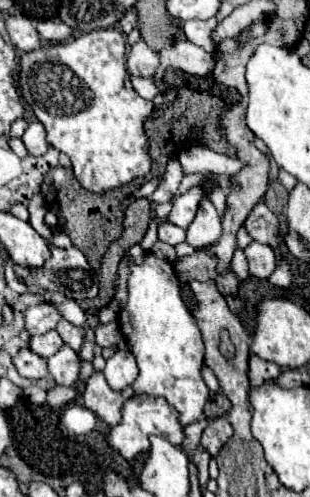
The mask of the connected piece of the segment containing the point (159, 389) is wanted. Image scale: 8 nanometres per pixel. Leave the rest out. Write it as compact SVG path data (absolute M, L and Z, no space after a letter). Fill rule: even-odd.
M147 252L143 262L131 264L129 270L129 300L119 310L119 328L139 366L133 390L135 394L167 398L179 412L179 424L193 424L203 418L203 406L209 398L209 388L201 376L205 346L197 320L181 298L179 280L171 262Z

